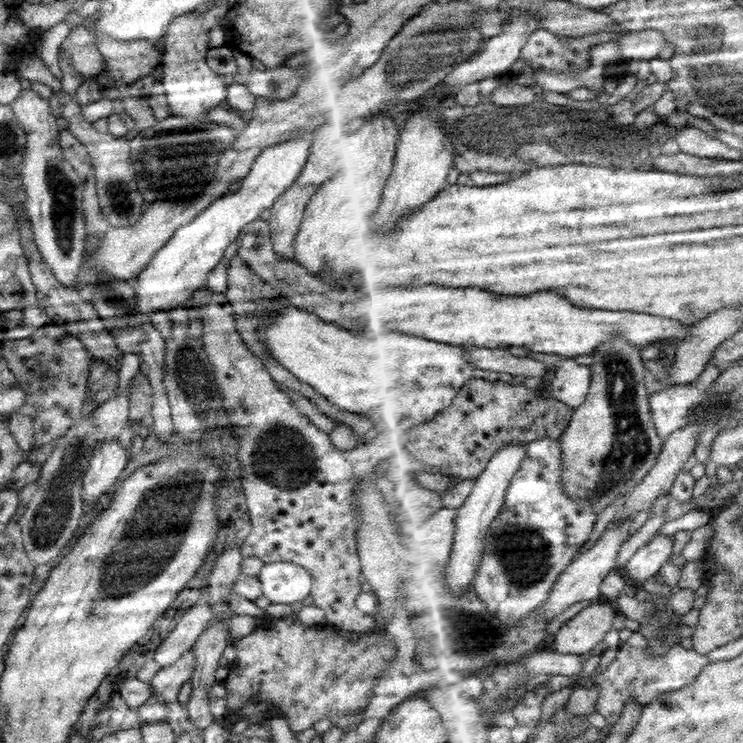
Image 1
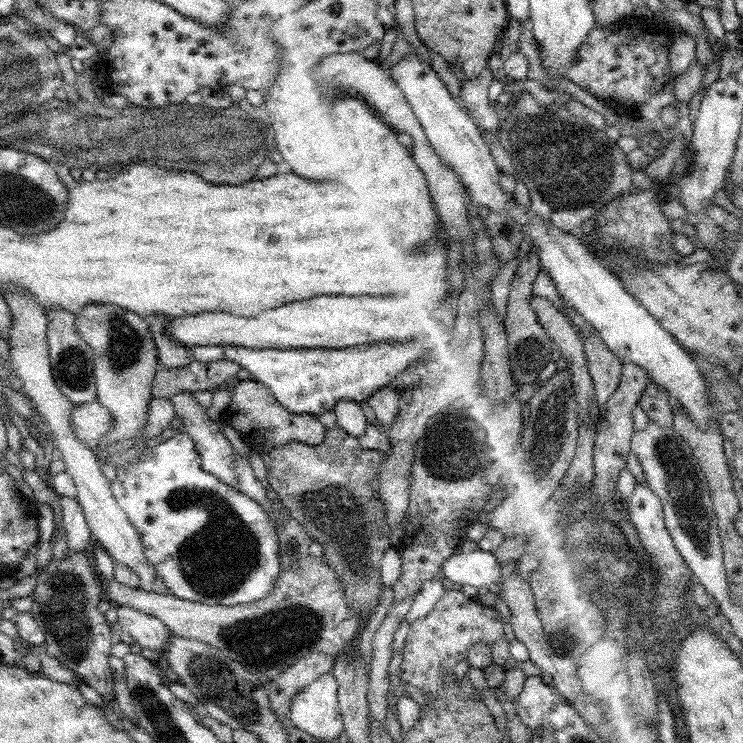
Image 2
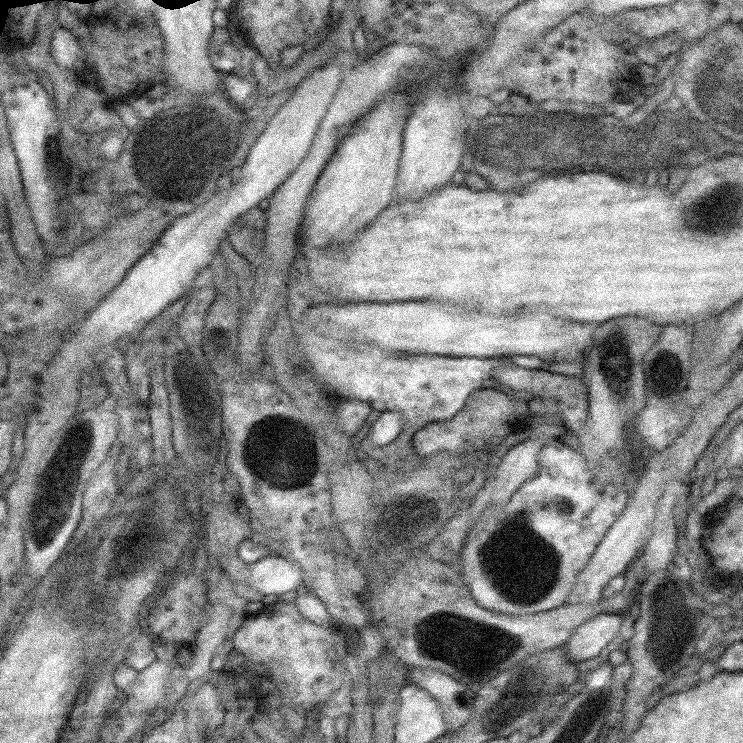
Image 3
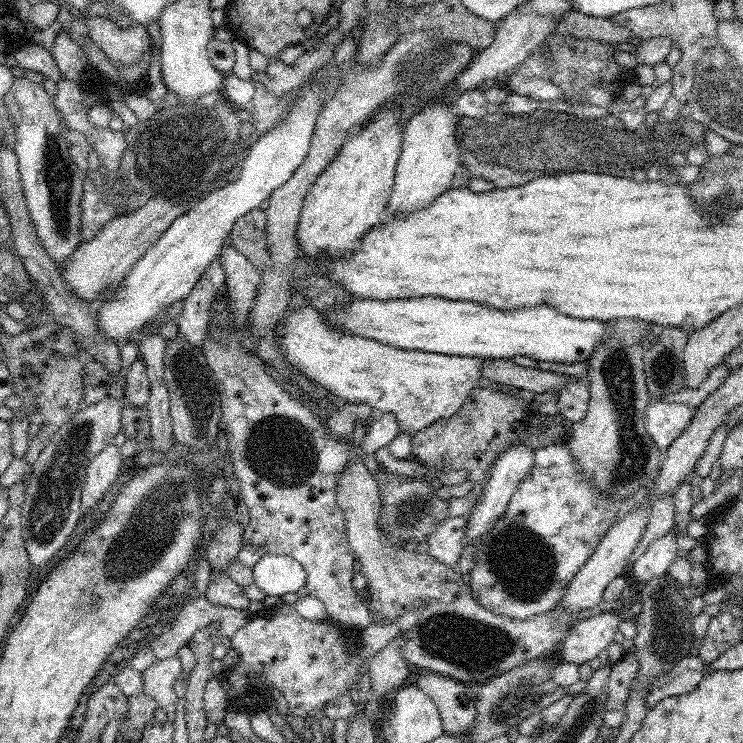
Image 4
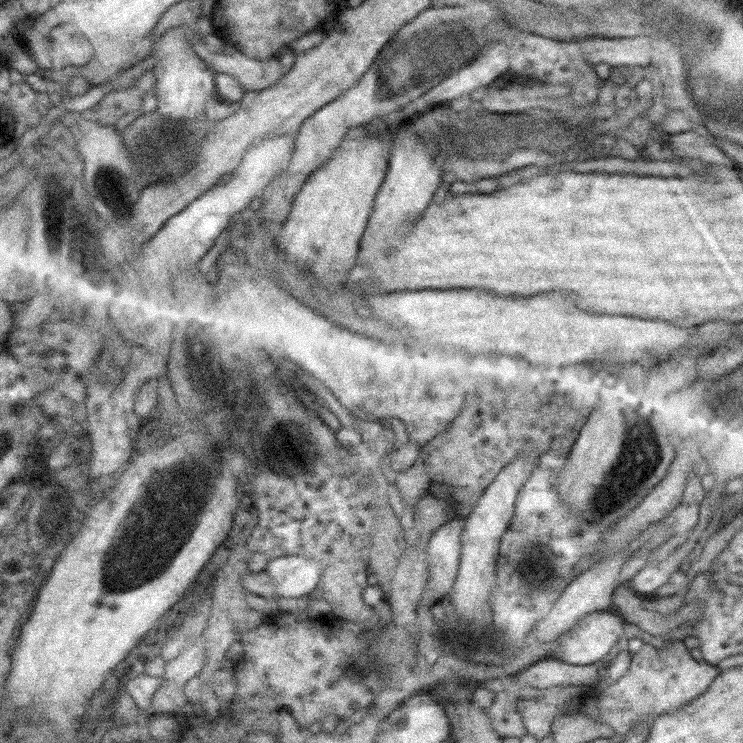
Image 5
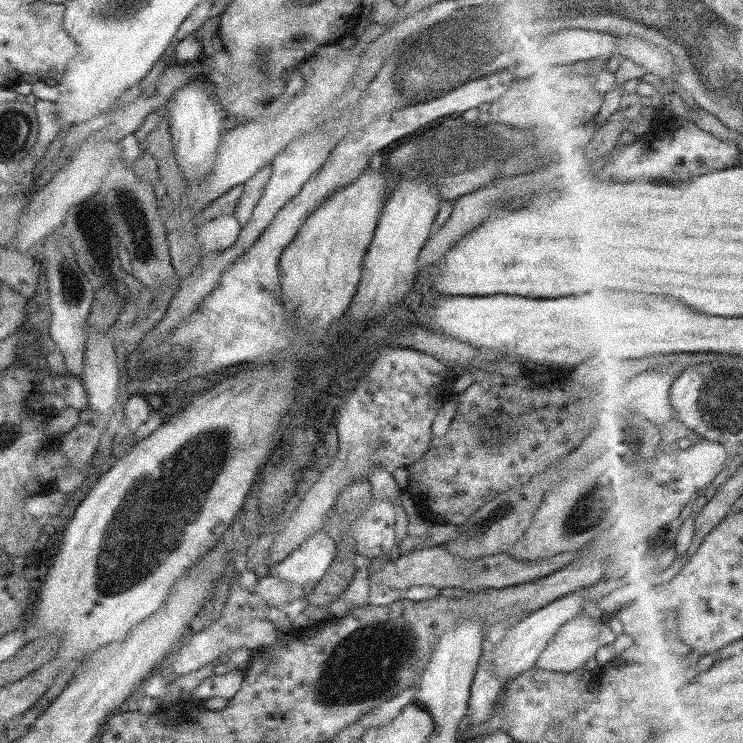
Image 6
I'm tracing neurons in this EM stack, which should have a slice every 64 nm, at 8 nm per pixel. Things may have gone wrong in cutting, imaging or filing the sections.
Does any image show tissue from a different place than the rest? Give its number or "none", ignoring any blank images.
none

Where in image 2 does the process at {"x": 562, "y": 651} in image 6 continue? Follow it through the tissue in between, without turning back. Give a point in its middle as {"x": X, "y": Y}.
{"x": 149, "y": 632}

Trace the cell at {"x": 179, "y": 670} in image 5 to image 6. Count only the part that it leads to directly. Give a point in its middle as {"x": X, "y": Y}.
{"x": 221, "y": 638}

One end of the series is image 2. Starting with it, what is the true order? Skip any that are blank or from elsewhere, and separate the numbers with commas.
2, 3, 4, 1, 5, 6

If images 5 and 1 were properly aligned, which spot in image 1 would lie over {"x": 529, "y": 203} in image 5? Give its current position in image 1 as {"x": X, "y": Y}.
{"x": 535, "y": 197}

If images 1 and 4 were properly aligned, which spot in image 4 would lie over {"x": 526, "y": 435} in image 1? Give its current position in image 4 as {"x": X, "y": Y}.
{"x": 528, "y": 443}

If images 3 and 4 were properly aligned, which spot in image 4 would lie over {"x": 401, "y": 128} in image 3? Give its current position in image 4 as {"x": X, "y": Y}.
{"x": 401, "y": 128}

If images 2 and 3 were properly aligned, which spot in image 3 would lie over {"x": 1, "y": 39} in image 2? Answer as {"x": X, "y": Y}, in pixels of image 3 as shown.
{"x": 737, "y": 48}

